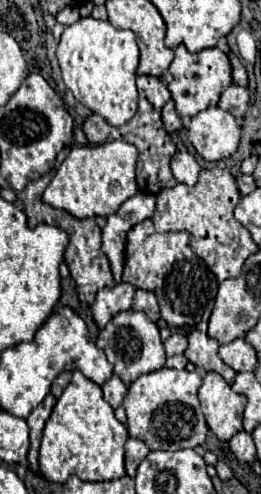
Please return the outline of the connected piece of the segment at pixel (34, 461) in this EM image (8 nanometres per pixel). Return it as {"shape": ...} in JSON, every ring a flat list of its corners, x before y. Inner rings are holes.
{"shape":[[48,394,32,412,30,416,26,418,28,426,30,426,30,450,28,450,28,462,30,462,30,468,32,472,38,474,38,448,40,448,40,438,42,438,42,430,44,430,44,424,46,420,50,418,50,412,54,408,54,396]]}

